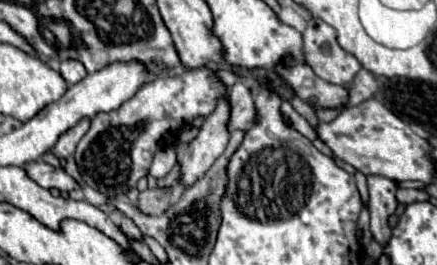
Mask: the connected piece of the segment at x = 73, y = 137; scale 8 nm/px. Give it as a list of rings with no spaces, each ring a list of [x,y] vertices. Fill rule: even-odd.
[[[81,121],[81,123],[77,123],[73,129],[69,129],[67,133],[63,133],[63,135],[59,137],[59,141],[55,143],[55,147],[53,147],[53,155],[55,155],[57,159],[65,159],[65,157],[73,155],[77,143],[79,143],[81,137],[87,133],[87,129],[89,129],[89,121]]]

